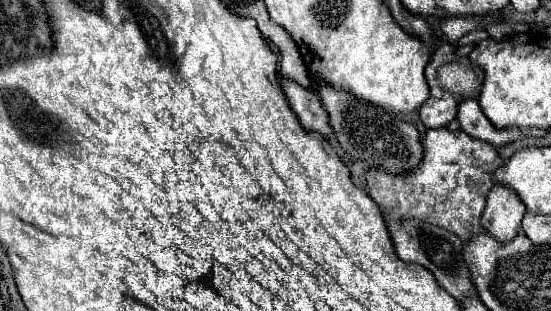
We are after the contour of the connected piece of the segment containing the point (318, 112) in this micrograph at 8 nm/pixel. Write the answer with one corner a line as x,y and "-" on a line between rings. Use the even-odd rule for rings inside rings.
282,79
282,87
284,87
288,103
290,103
292,111
298,115
298,121
302,123
302,127
318,131
324,137
332,139
334,133
330,127
330,119
322,107
318,93
312,89
304,89
298,83
288,81
288,79

